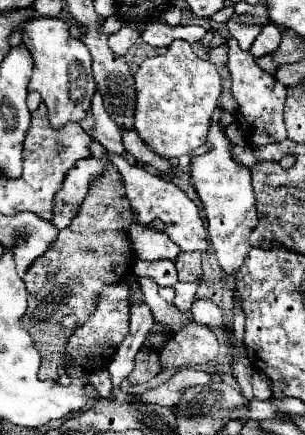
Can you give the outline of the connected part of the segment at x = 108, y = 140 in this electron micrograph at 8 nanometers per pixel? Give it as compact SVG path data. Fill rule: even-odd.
M99 91L95 93L93 97L93 119L95 119L95 125L91 129L91 135L101 143L105 145L105 149L109 153L115 153L115 155L123 155L125 153L125 147L123 147L123 141L121 141L121 129L109 119L109 115L105 113L103 109L103 99L99 95Z

